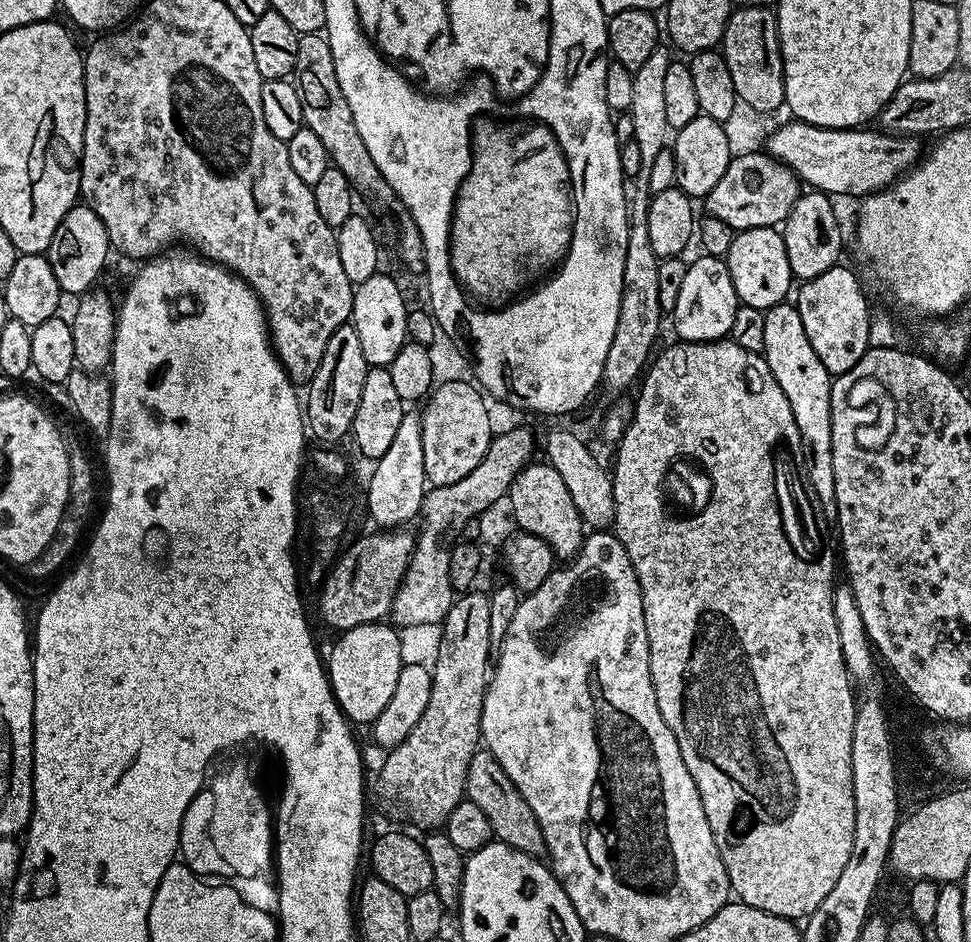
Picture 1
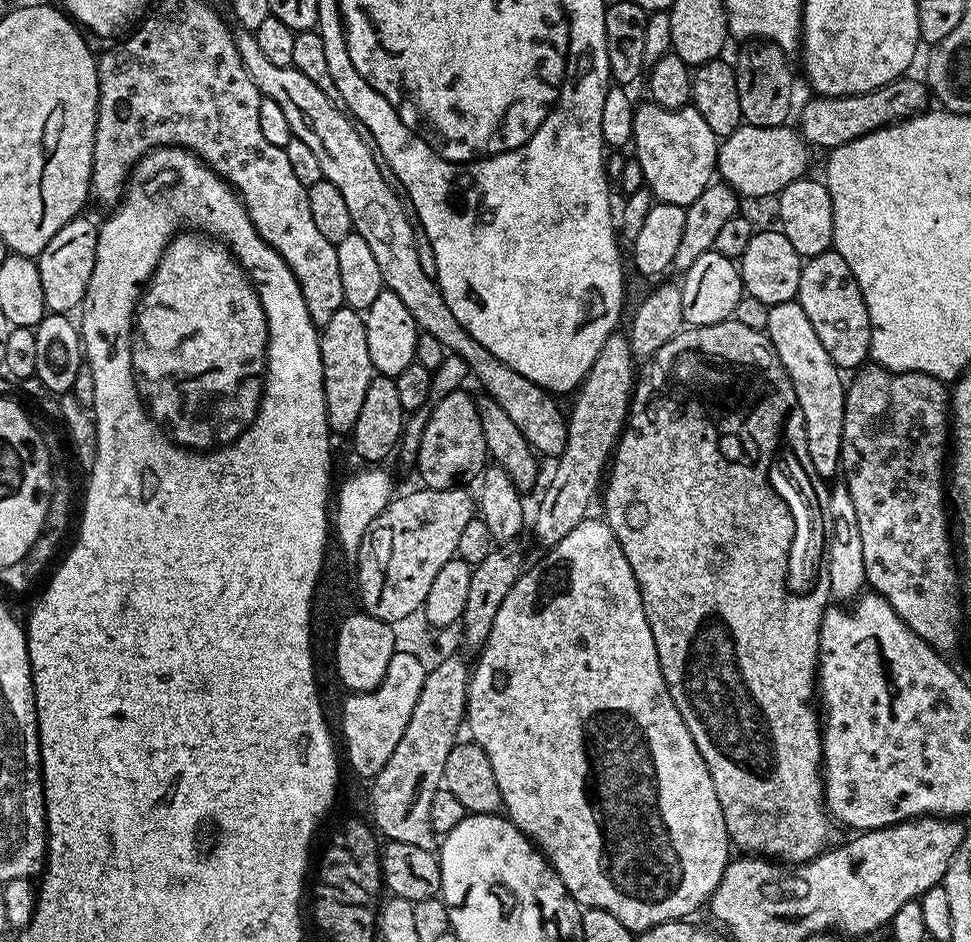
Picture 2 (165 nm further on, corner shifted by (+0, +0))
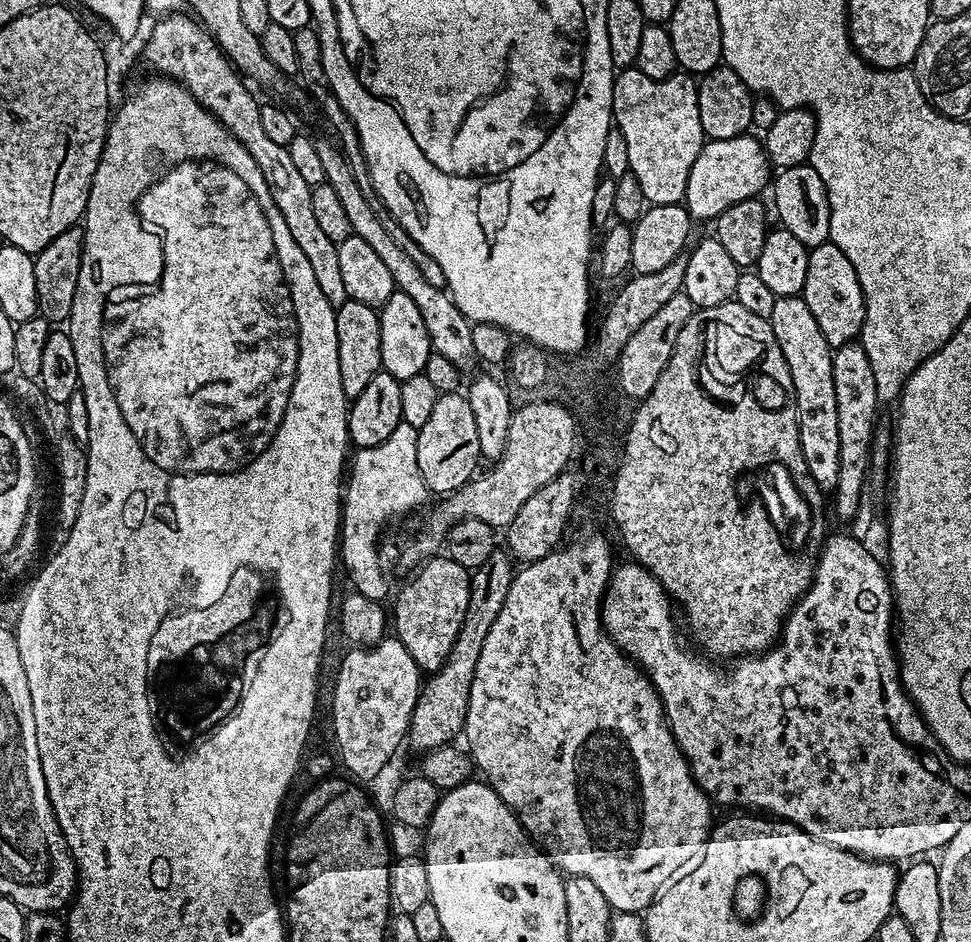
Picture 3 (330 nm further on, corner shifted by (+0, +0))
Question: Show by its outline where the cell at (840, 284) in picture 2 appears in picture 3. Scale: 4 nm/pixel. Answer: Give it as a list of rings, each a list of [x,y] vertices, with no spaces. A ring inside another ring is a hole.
[[[829,242],[819,244],[817,248],[809,251],[802,295],[806,306],[810,306],[810,314],[814,314],[814,322],[818,322],[818,330],[822,330],[822,338],[826,338],[829,348],[841,348],[859,337],[866,318],[866,302],[862,286],[858,282],[858,274],[854,274],[850,258],[846,258],[846,254],[838,250],[838,246]]]

